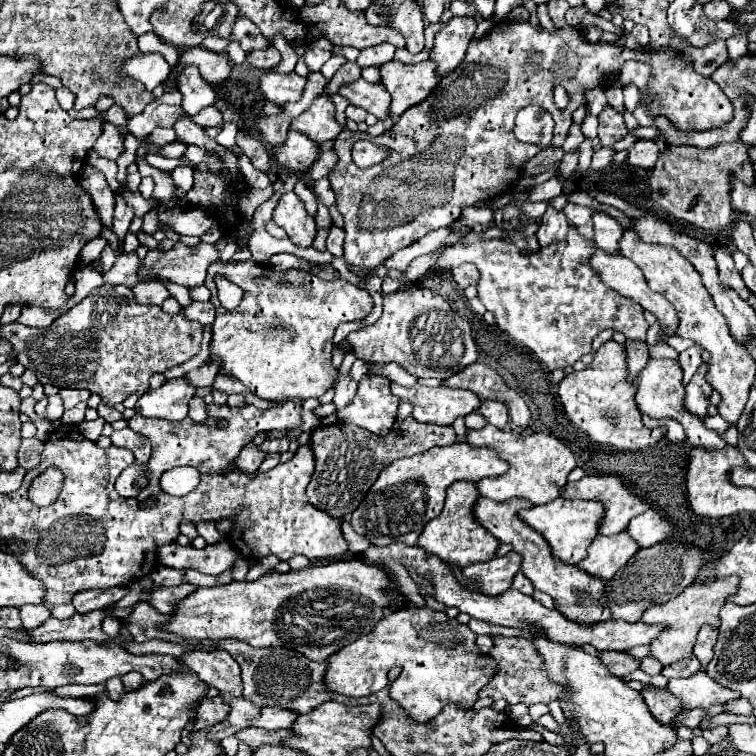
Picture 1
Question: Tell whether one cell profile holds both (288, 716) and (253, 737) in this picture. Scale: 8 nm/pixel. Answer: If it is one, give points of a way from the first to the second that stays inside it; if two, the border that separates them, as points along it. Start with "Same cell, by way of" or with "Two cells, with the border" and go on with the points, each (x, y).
Two cells, with the border (253, 726), (265, 730), (290, 730)

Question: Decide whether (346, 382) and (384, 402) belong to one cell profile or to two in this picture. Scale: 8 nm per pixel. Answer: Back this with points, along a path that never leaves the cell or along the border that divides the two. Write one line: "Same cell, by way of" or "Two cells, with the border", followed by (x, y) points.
Two cells, with the border (337, 409), (346, 407), (348, 403), (352, 402), (352, 399), (355, 397), (357, 391), (358, 383)

